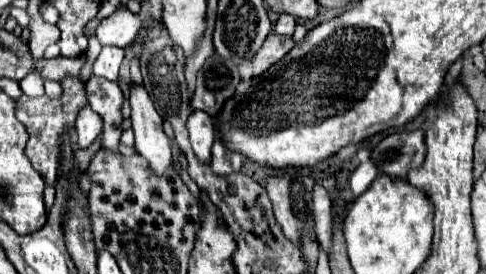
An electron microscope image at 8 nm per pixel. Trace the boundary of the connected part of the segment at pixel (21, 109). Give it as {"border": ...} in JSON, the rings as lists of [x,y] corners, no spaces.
{"border":[[[67,77],[61,81],[63,85],[63,95],[59,99],[49,99],[49,97],[37,97],[37,99],[27,99],[27,101],[17,101],[17,119],[27,127],[29,141],[25,147],[25,155],[29,157],[31,165],[39,171],[39,175],[47,183],[57,181],[57,165],[59,165],[59,137],[65,131],[71,131],[75,125],[75,117],[83,105],[87,105],[87,95],[85,95],[85,85],[81,83],[79,77]]]}

